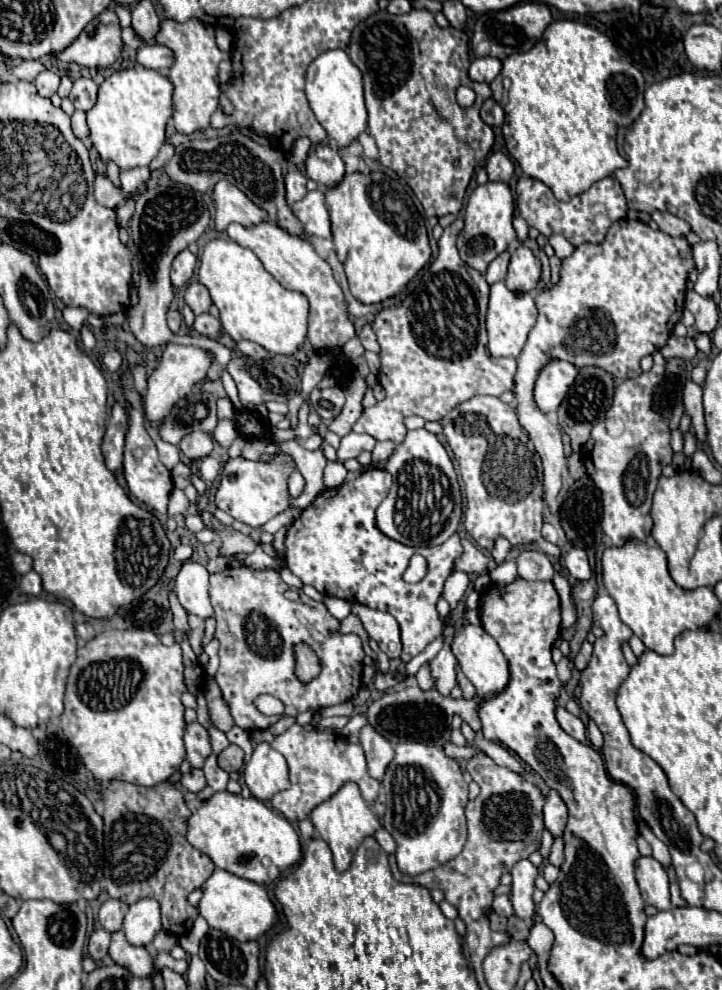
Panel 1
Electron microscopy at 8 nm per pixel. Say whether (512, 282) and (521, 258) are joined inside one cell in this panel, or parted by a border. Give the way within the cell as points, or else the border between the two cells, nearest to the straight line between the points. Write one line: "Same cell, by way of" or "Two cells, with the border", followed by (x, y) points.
Same cell, by way of (514, 280)

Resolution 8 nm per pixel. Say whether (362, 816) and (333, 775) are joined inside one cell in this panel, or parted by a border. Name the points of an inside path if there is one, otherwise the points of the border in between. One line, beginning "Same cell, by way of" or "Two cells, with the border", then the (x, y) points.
Two cells, with the border (309, 818), (310, 812), (318, 804), (328, 800), (332, 794), (335, 794), (349, 781), (356, 782), (360, 787), (363, 799), (369, 805), (374, 806)

